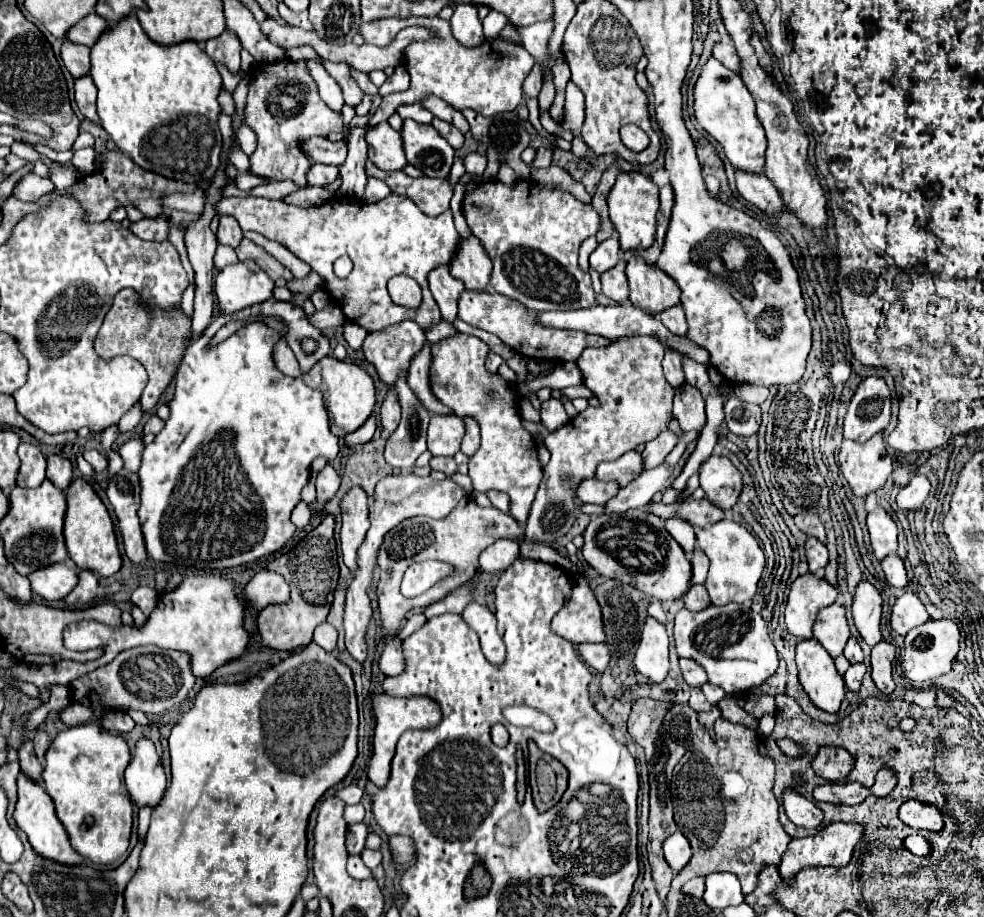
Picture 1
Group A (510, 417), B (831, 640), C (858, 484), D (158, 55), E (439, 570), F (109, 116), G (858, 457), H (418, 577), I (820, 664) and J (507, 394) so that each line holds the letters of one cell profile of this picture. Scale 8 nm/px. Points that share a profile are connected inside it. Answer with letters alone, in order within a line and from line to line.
A J
B
C G
D F
E H
I

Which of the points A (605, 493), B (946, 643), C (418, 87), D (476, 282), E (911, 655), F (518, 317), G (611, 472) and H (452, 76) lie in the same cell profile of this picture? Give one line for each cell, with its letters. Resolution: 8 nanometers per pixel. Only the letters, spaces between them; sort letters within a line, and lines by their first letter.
A
B E
C H
D
F
G

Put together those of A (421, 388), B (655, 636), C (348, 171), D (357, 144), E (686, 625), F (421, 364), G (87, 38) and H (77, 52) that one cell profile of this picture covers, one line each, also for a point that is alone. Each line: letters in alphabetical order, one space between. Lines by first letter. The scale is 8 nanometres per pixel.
A F
B
C D
E
G
H

